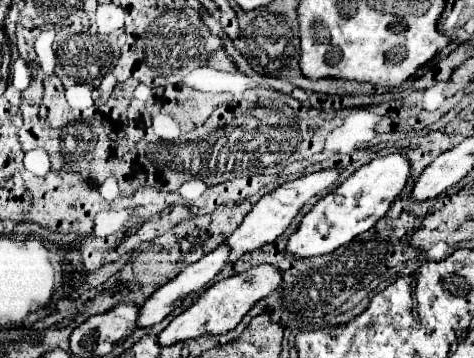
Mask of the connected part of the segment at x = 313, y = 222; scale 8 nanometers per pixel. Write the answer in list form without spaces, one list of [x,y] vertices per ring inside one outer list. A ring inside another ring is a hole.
[[[397,152],[373,158],[353,176],[349,176],[335,192],[321,198],[311,212],[305,214],[299,228],[289,236],[289,244],[285,250],[299,258],[311,258],[329,254],[335,248],[351,242],[355,236],[373,228],[377,220],[381,220],[387,214],[391,204],[405,190],[409,178],[411,178],[411,162],[405,154]]]

